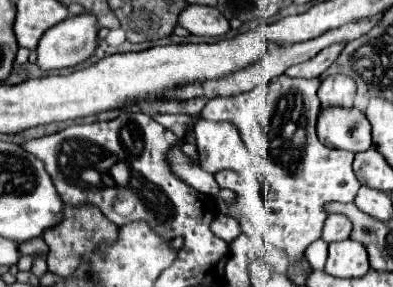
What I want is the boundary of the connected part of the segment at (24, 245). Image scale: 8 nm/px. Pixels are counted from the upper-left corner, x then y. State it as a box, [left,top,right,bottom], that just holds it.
[19,238,47,256]

